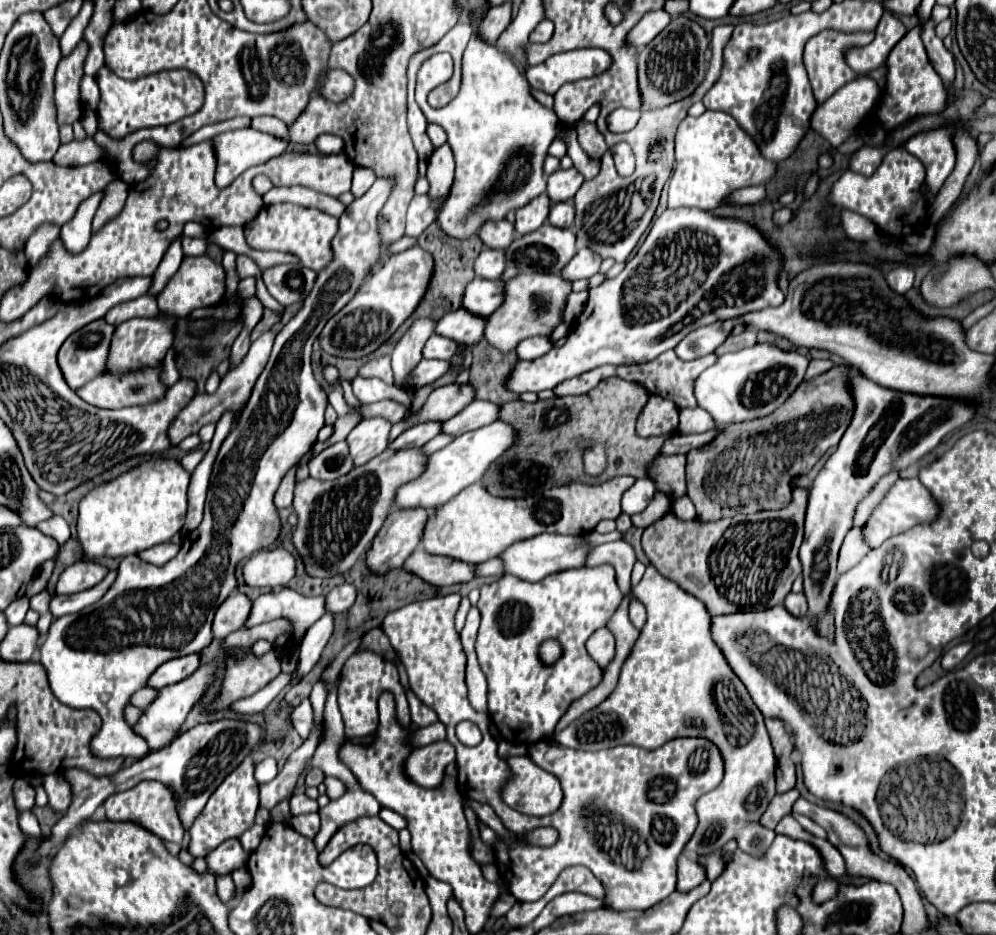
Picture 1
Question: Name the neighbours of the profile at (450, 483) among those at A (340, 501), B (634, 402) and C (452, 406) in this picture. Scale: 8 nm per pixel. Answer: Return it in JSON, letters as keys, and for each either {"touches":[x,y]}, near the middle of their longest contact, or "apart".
{"A":{"touches":[410,481]},"B":{"touches":[505,450]},"C":"apart"}

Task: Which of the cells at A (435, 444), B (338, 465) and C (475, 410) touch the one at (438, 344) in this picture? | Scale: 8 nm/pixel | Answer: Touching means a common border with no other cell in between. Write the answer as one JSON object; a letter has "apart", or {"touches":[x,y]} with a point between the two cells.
{"A":"apart","B":"apart","C":"apart"}

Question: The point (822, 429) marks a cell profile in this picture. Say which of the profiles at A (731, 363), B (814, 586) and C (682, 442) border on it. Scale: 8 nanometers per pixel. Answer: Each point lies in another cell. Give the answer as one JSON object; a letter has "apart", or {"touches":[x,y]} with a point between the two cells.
{"A":{"touches":[768,413]},"B":{"touches":[854,409]},"C":{"touches":[706,443]}}

